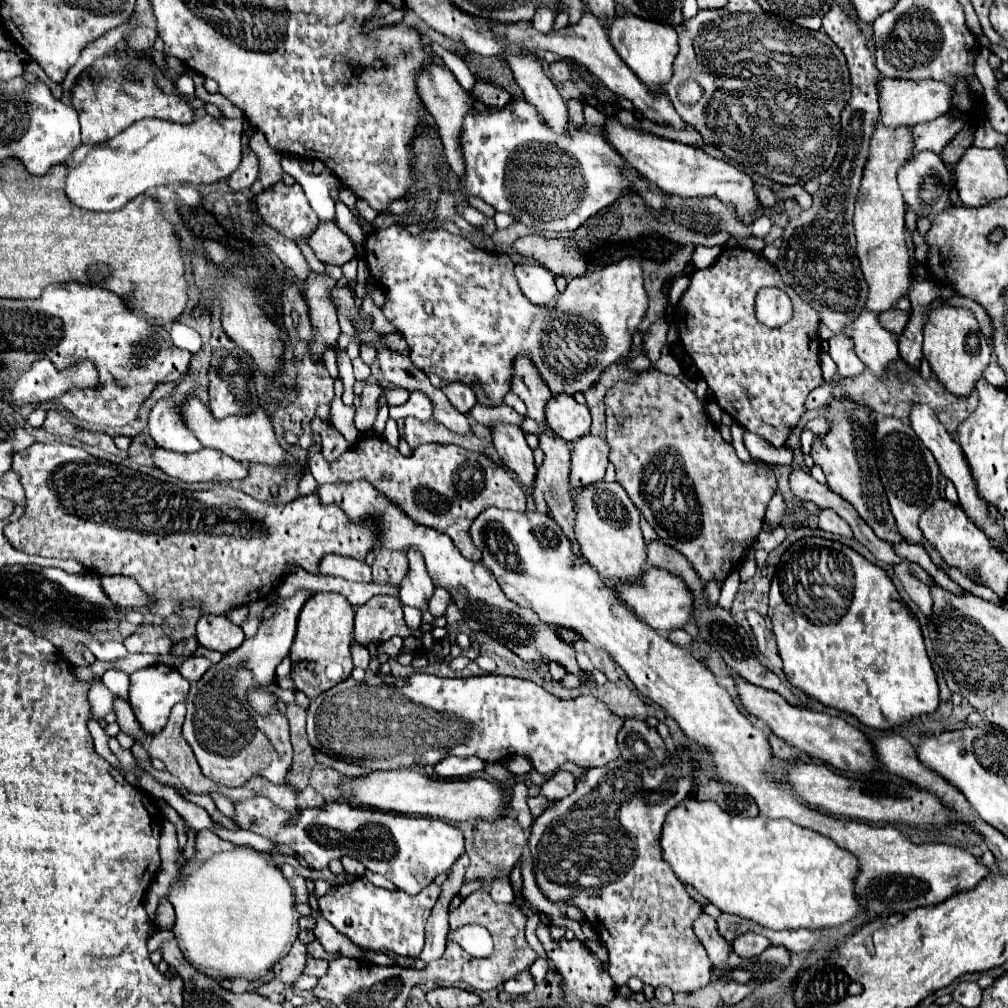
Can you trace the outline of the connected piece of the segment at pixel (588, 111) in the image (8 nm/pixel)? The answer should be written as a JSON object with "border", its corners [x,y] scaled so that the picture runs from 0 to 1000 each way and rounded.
{"border":[[[579,104],[579,116],[581,116],[581,122],[583,122],[583,124],[587,124],[593,132],[597,130],[597,128],[595,128],[595,124],[597,124],[597,120],[599,120],[599,116],[601,116],[599,112],[595,112],[595,110],[593,110],[593,108],[589,108],[587,104]]]}

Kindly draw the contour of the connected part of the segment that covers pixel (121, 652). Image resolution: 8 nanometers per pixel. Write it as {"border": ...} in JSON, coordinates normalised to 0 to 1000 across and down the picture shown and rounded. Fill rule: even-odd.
{"border":[[[85,628],[83,634],[85,634],[83,640],[93,648],[93,652],[95,652],[97,656],[113,658],[113,656],[119,656],[119,654],[123,654],[123,652],[127,650],[123,638],[119,638],[119,636],[105,636],[105,638],[99,638],[99,636],[97,636],[93,630],[89,630],[89,628]]]}

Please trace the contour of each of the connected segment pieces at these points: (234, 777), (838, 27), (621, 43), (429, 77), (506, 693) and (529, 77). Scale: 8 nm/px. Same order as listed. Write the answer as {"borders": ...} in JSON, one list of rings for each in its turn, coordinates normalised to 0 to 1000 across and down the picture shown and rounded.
{"borders":[[[[302,584],[294,586],[288,594],[278,594],[278,590],[274,588],[272,596],[276,598],[276,606],[272,608],[272,612],[266,616],[260,616],[256,622],[256,628],[250,634],[244,634],[236,644],[224,648],[222,654],[218,658],[210,660],[200,670],[198,676],[190,678],[190,684],[185,693],[187,705],[185,705],[185,715],[183,715],[181,727],[190,741],[192,749],[200,761],[200,767],[204,771],[208,771],[210,775],[214,775],[216,779],[238,781],[254,767],[258,767],[260,771],[264,771],[270,777],[282,777],[282,773],[284,773],[286,761],[290,757],[290,747],[292,747],[290,737],[288,737],[288,727],[286,727],[286,715],[276,703],[264,711],[254,709],[254,705],[244,695],[244,686],[254,680],[264,680],[266,674],[272,674],[272,666],[274,666],[276,658],[288,648],[290,636],[294,632],[294,616],[296,616],[298,604],[306,596],[306,592],[310,592],[310,586],[302,586]]],[[[825,5],[825,9],[817,15],[815,29],[833,47],[833,51],[841,61],[845,98],[835,110],[835,134],[829,158],[825,166],[812,176],[812,189],[806,193],[806,205],[784,211],[782,223],[776,233],[776,245],[770,265],[778,281],[782,281],[782,285],[792,289],[792,293],[813,311],[813,318],[821,326],[829,328],[829,334],[821,338],[823,340],[821,350],[831,364],[831,372],[849,374],[857,368],[857,360],[853,360],[853,356],[849,354],[845,336],[841,336],[835,328],[841,320],[849,316],[849,313],[853,313],[861,293],[861,281],[849,257],[849,235],[847,235],[845,215],[847,215],[847,197],[861,156],[863,136],[867,130],[867,122],[871,120],[869,86],[873,70],[869,68],[869,59],[863,53],[855,31],[837,13],[833,5]]],[[[621,13],[621,15],[607,19],[603,37],[605,37],[609,49],[613,51],[613,55],[619,59],[619,63],[629,70],[629,74],[647,92],[657,92],[657,86],[667,76],[667,63],[673,55],[673,37],[671,37],[669,27],[661,27],[657,23],[641,21],[631,15]]],[[[425,64],[423,70],[417,70],[415,78],[415,92],[423,104],[423,108],[427,110],[427,114],[433,120],[435,126],[435,134],[438,138],[440,150],[442,150],[442,158],[448,166],[448,170],[452,174],[460,174],[460,158],[456,158],[456,126],[460,124],[460,114],[464,114],[464,110],[470,110],[470,100],[468,96],[456,86],[456,82],[452,80],[452,76],[446,72],[446,68],[442,68],[440,64]]],[[[411,668],[405,674],[389,670],[377,674],[377,670],[369,670],[363,678],[343,674],[310,693],[304,709],[306,733],[313,745],[345,757],[357,757],[369,765],[399,761],[419,763],[421,759],[433,759],[444,749],[472,749],[482,757],[490,757],[502,753],[504,747],[524,747],[530,763],[540,769],[548,769],[563,755],[575,761],[597,761],[615,749],[611,737],[615,721],[617,713],[605,707],[605,703],[587,689],[558,695],[526,674],[504,670],[476,670],[464,674],[438,674],[423,668]]],[[[502,55],[502,63],[510,72],[512,82],[516,84],[520,98],[532,106],[538,122],[548,130],[563,130],[563,106],[556,96],[550,82],[542,76],[536,66],[534,57],[530,55]]]]}

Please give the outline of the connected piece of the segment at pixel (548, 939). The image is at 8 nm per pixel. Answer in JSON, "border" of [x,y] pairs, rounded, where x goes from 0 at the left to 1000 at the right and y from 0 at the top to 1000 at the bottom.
{"border":[[[534,916],[532,928],[534,928],[536,936],[540,938],[540,941],[544,945],[544,951],[550,953],[550,957],[554,959],[554,965],[558,967],[558,985],[560,985],[560,989],[571,987],[577,993],[583,993],[583,995],[589,995],[589,997],[597,999],[611,987],[609,973],[605,971],[603,963],[597,959],[593,949],[577,934],[573,934],[571,930],[569,932],[558,930],[558,932],[552,934],[552,932],[548,932],[544,918],[540,918],[540,916]]]}

